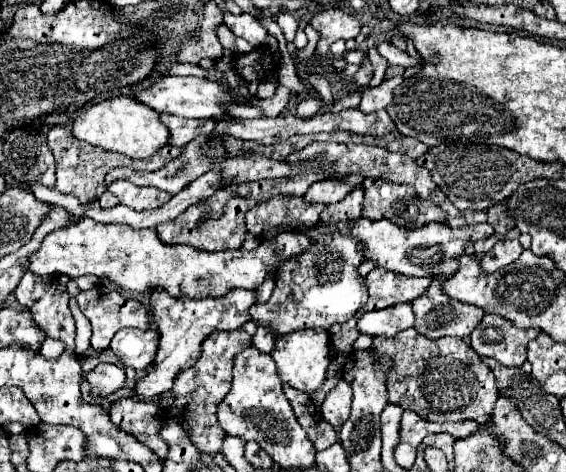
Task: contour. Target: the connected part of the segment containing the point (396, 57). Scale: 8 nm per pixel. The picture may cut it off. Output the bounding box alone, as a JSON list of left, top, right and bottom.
[378,40,422,68]

